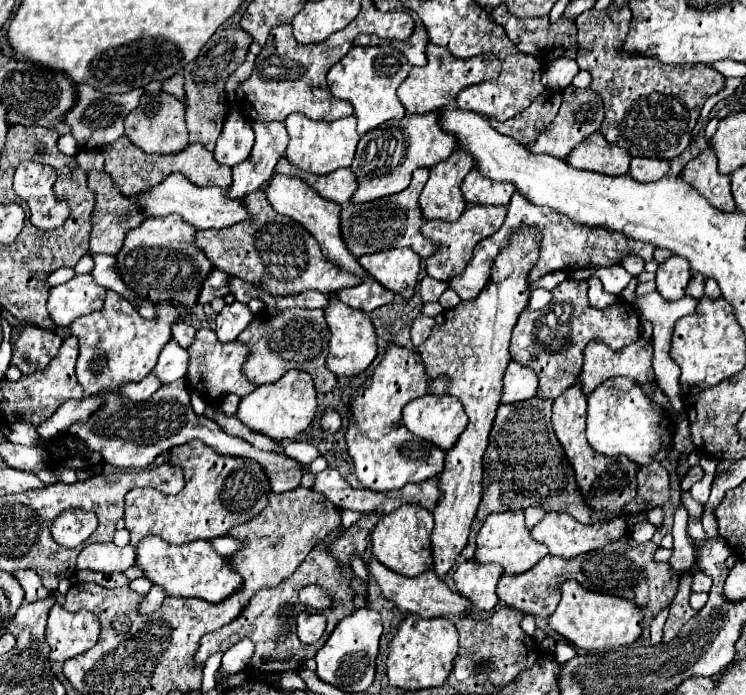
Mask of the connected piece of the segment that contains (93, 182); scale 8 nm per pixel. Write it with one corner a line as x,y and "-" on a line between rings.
104,170
88,172
88,188
96,190
96,208
94,208
94,222
92,222
94,230
90,234
90,254
116,254
116,252
120,252
120,248
124,244
124,236
146,220
144,210
136,204
134,198
126,198
116,188
116,184
108,176
108,172
104,172

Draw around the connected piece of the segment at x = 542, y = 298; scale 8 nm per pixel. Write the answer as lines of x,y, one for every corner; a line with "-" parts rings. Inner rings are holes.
538,288
538,290
532,290
532,296
530,296
530,304
528,306
532,310
540,310
540,308
546,308
550,304
550,300
552,300
552,292
546,292
546,290

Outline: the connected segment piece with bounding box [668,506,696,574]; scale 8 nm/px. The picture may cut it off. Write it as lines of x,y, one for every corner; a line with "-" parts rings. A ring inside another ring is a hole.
680,506
674,514
674,528
672,528
672,536
674,536
674,546
672,546
672,556
668,560
668,564
672,566
672,570
676,574
682,574
684,570
690,570
696,562
694,558
694,548
688,542
688,512
684,506

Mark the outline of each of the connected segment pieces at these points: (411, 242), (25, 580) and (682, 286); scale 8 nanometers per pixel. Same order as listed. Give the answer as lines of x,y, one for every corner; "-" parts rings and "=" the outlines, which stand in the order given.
420,168
412,174
410,186
406,190
402,190
400,194
384,196
380,200
370,200
364,204
354,204
354,202
346,204
340,212
340,234
342,234
342,240
344,240
346,248
350,250
350,254
360,258
364,254
408,246
422,258
432,256
438,246
432,240
424,238
420,232
420,226
424,224
424,216
420,212
418,196
420,196
426,180
428,180
428,168
=
26,568
26,570
14,572
14,576
16,576
16,580
20,580
20,586
26,592
26,602
36,602
36,600
42,600
42,598
46,598
50,594
42,586
42,580
40,580
40,576
36,572
32,572
32,570
=
672,254
658,266
656,272
656,288
666,300
678,300
684,296
688,280
692,278
692,270
684,256

